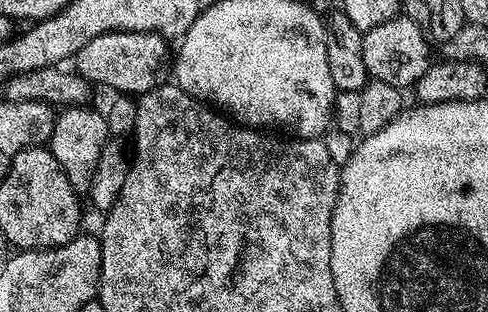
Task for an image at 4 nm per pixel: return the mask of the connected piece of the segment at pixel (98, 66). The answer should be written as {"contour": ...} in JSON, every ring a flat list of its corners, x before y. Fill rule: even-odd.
{"contour":[[113,31,112,33,104,33,100,37,92,37,92,41,88,41,88,45,84,45,84,49,80,49,75,53,72,60,73,70,77,71,80,77,84,77,92,85,97,85,98,83,102,87,111,87,114,91,122,91,118,93,125,93,130,97,141,97,146,94,146,92,153,89,153,87,159,86,163,82,164,76,162,74,167,74,168,71,168,59,166,63,166,43,167,40,160,35,154,35,150,31]]}

